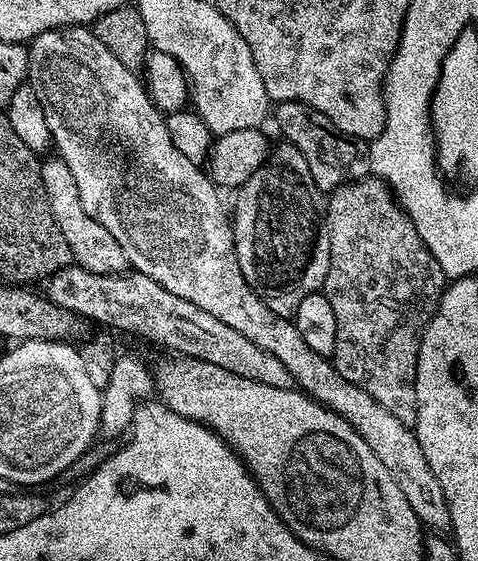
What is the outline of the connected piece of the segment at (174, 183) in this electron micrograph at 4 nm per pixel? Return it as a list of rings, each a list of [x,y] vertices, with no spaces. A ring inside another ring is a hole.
[[[83,25],[55,27],[41,33],[30,40],[27,53],[27,79],[31,88],[39,92],[54,150],[58,158],[69,165],[73,178],[77,180],[77,193],[81,193],[85,213],[89,213],[89,217],[105,225],[105,229],[117,237],[117,245],[121,245],[128,264],[134,270],[145,273],[145,277],[153,277],[157,285],[165,285],[169,293],[177,293],[177,297],[193,301],[197,309],[213,313],[217,321],[225,321],[229,329],[237,329],[241,337],[249,337],[253,345],[261,345],[265,353],[273,353],[273,357],[277,357],[277,361],[289,369],[298,390],[316,403],[323,404],[328,411],[336,411],[363,438],[365,445],[373,449],[377,461],[385,465],[389,477],[393,477],[401,493],[405,493],[405,501],[409,501],[413,513],[417,513],[420,524],[431,533],[446,532],[451,526],[449,507],[437,477],[433,477],[433,469],[429,469],[429,461],[425,461],[425,453],[421,453],[414,430],[377,405],[369,393],[345,381],[328,356],[313,353],[313,349],[305,345],[301,333],[297,333],[294,322],[288,316],[273,313],[273,309],[269,309],[263,298],[247,284],[235,256],[233,223],[228,212],[227,215],[223,212],[220,192],[200,164],[189,161],[185,153],[174,147],[164,112],[147,95],[144,80],[121,65],[121,61],[117,61],[117,57],[113,57],[113,53],[101,45],[94,30]]]

